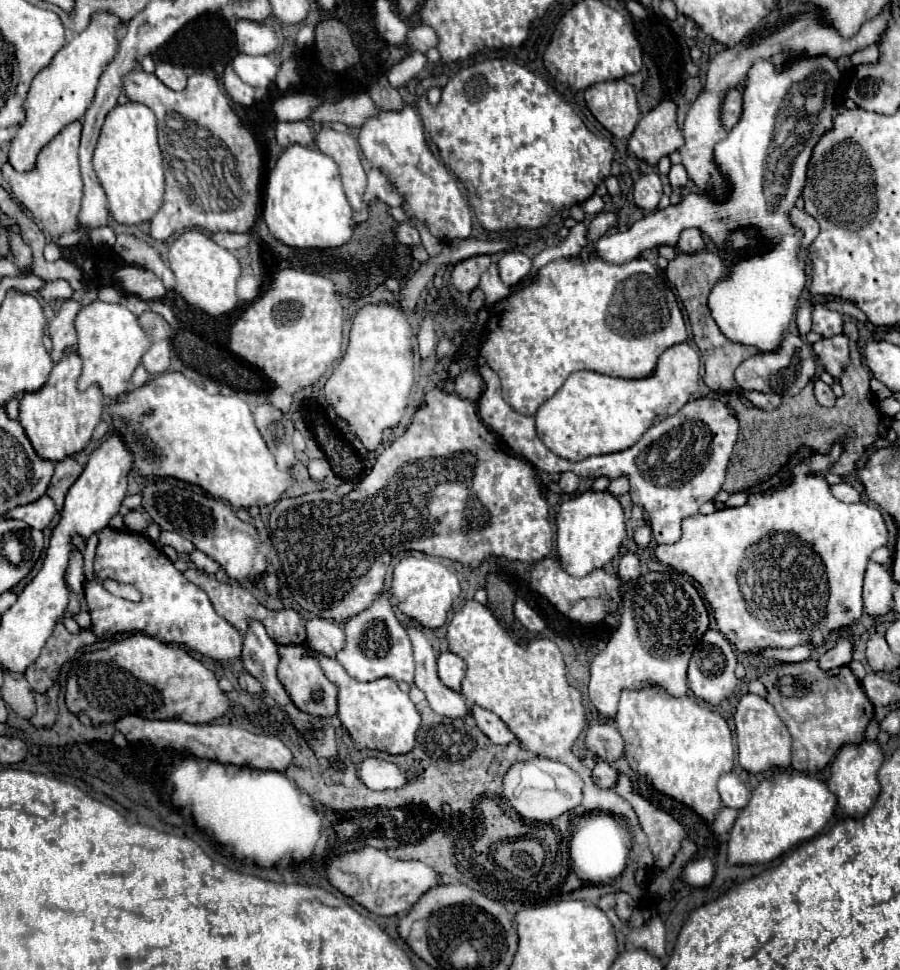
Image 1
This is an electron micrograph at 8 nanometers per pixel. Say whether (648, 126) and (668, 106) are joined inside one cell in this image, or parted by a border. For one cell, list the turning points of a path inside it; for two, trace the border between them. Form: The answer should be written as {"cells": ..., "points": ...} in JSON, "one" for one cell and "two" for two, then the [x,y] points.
{"cells":"one","points":[[658,117]]}

